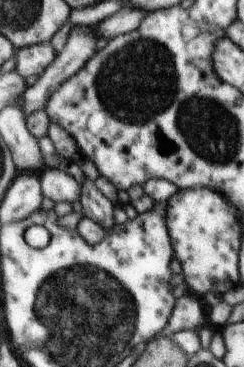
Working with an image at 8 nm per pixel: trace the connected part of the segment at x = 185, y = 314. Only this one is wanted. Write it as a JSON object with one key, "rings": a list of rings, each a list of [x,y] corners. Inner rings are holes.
{"rings":[[[192,293],[177,298],[177,306],[173,314],[172,322],[165,328],[163,334],[174,337],[177,332],[187,329],[199,329],[204,326],[205,314],[199,298]]]}

